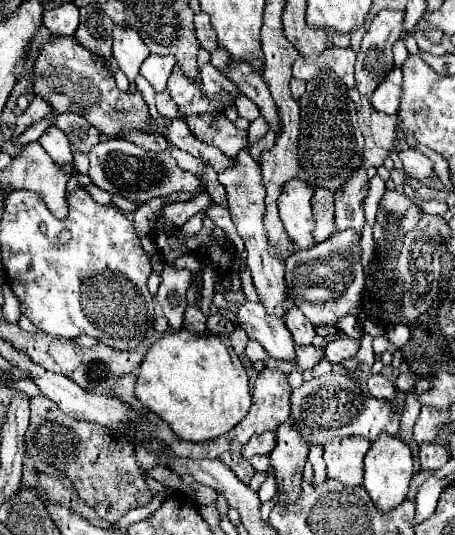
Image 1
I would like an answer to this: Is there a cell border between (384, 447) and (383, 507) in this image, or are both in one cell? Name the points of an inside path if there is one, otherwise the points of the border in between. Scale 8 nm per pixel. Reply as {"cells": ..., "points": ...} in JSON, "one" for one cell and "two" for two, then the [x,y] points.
{"cells":"one","points":[[391,489]]}

